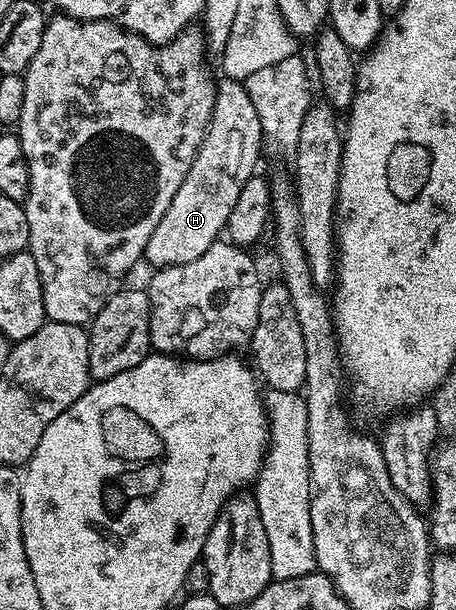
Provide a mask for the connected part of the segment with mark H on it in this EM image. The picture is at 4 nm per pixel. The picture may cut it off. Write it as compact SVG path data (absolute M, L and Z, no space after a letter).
M221 79L206 138L186 178L182 178L182 186L178 186L174 202L170 202L166 214L162 214L162 222L154 226L154 234L150 234L150 242L146 242L144 247L143 259L149 260L153 269L194 262L194 258L206 254L206 250L221 239L242 188L257 171L262 145L262 124L245 85L238 80Z

